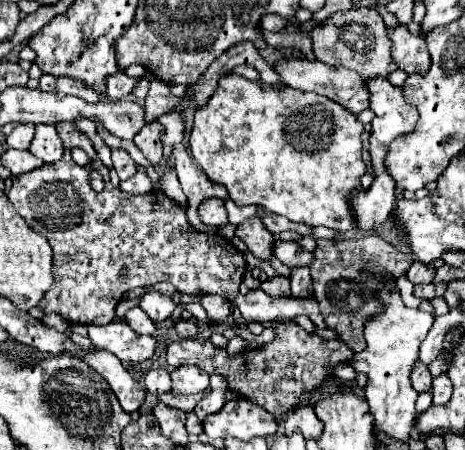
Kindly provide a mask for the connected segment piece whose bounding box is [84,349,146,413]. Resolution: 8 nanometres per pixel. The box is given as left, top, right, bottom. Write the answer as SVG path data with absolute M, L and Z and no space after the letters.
M92 349L84 355L84 361L96 369L112 387L114 395L120 401L120 407L126 413L134 413L140 409L146 397L146 389L136 381L136 377L110 353L102 353L98 349Z

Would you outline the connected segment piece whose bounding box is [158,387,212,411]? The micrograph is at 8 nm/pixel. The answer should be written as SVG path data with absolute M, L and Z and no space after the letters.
M208 387L204 393L196 393L196 395L174 395L174 393L164 393L158 397L160 403L172 407L172 409L180 409L180 411L192 411L196 407L196 403L206 395L210 393L212 389Z

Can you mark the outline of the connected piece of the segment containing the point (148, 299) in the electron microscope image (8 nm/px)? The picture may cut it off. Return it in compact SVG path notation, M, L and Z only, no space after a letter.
M152 291L152 293L142 295L140 309L146 311L146 315L148 315L154 323L162 323L162 321L166 321L166 319L172 315L172 311L176 309L176 303L172 301L172 297L162 295L162 293L158 293L158 291Z

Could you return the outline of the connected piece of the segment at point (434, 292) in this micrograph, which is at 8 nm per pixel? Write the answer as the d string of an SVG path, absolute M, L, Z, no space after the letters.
M418 283L418 285L414 285L414 295L420 297L420 299L428 299L428 301L432 301L434 297L442 297L440 287L436 287L434 283Z

